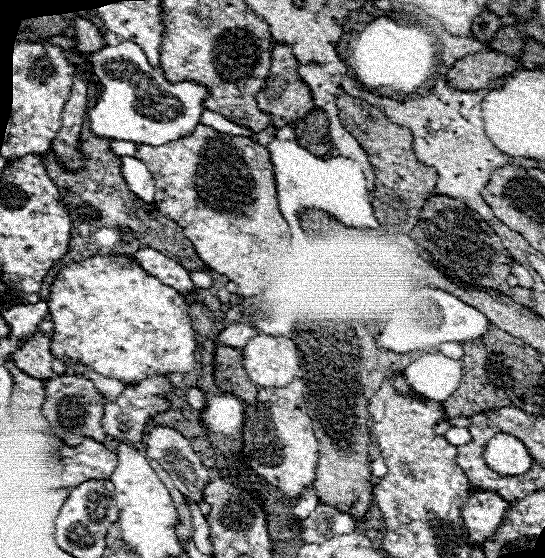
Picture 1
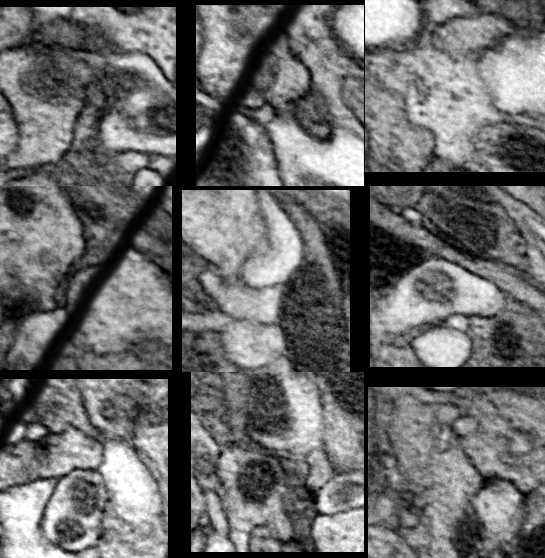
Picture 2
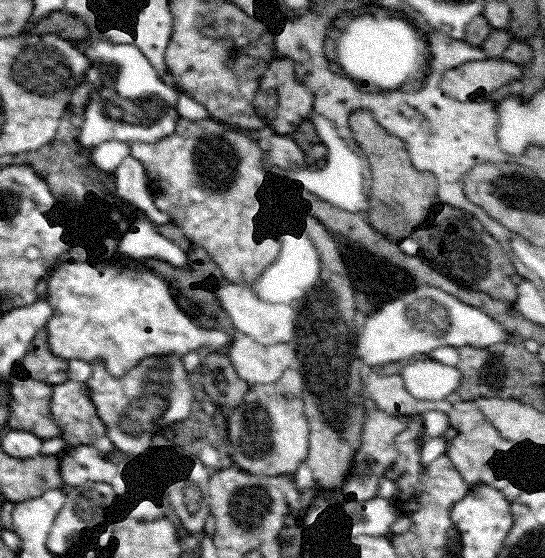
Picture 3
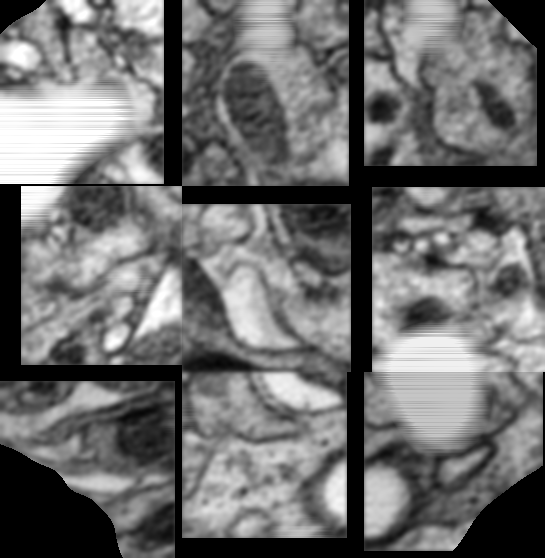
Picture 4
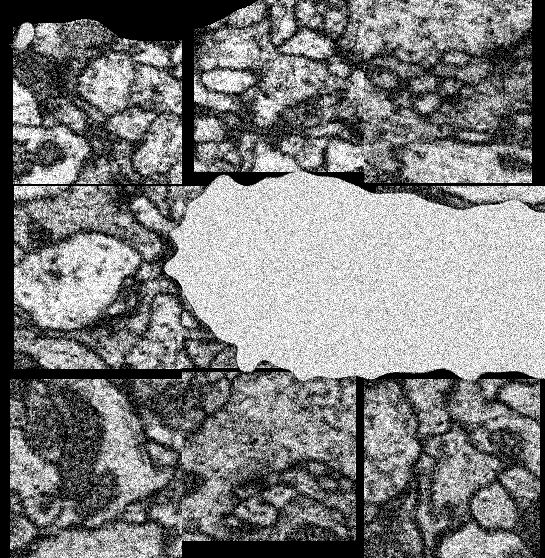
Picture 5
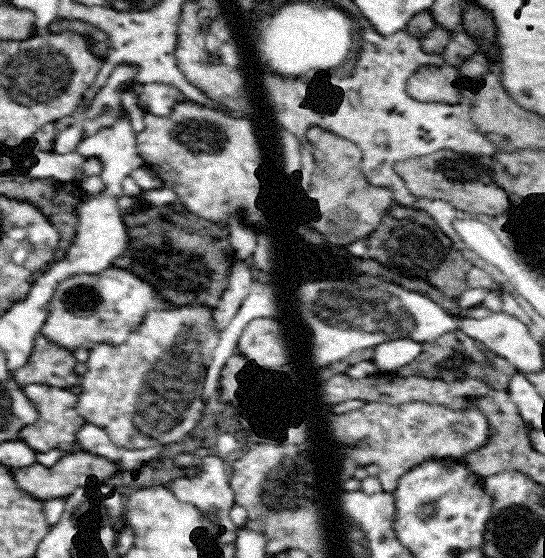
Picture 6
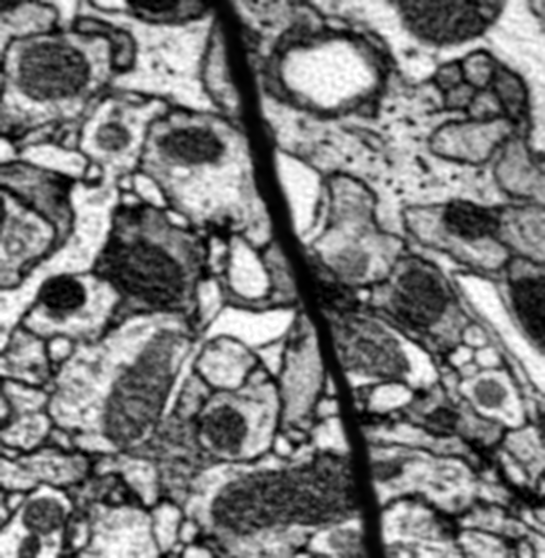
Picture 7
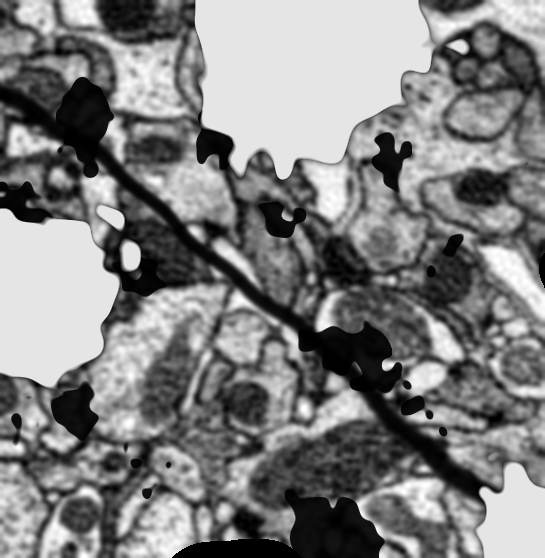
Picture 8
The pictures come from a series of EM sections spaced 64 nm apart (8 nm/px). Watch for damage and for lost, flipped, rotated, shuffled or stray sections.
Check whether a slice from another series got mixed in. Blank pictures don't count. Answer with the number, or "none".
5

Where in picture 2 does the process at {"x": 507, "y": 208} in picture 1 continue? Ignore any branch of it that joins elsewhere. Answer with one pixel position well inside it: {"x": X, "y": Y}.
{"x": 521, "y": 158}

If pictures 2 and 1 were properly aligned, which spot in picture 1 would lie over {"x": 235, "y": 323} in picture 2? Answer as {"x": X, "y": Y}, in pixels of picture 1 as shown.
{"x": 249, "y": 339}

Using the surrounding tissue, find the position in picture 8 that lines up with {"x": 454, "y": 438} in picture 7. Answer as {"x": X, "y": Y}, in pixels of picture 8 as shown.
{"x": 489, "y": 417}

